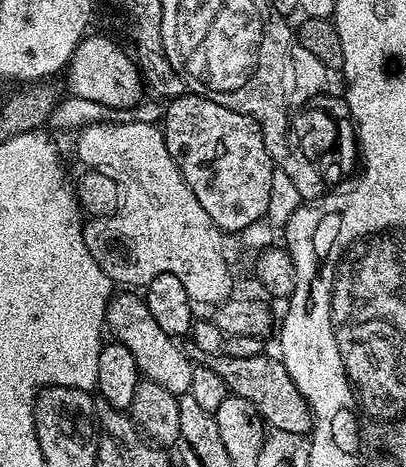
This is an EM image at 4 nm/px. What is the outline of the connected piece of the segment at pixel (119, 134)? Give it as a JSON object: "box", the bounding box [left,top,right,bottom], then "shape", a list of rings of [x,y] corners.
{"box":[76,118,232,305],"shape":[[[133,118],[127,120],[127,124],[87,124],[76,136],[78,160],[83,164],[82,168],[105,172],[117,181],[120,189],[124,190],[126,220],[122,214],[115,214],[109,218],[91,219],[85,225],[86,245],[92,258],[96,258],[96,266],[100,266],[100,270],[104,270],[104,274],[108,274],[108,278],[115,285],[128,284],[124,286],[145,286],[160,274],[176,274],[176,278],[184,282],[184,290],[188,290],[195,305],[223,304],[225,300],[231,299],[232,292],[230,264],[226,261],[225,250],[222,249],[222,229],[216,226],[216,222],[212,222],[212,218],[208,218],[204,206],[196,202],[196,194],[192,194],[188,182],[184,182],[182,172],[176,166],[172,154],[168,154],[161,127],[145,124]]]}

